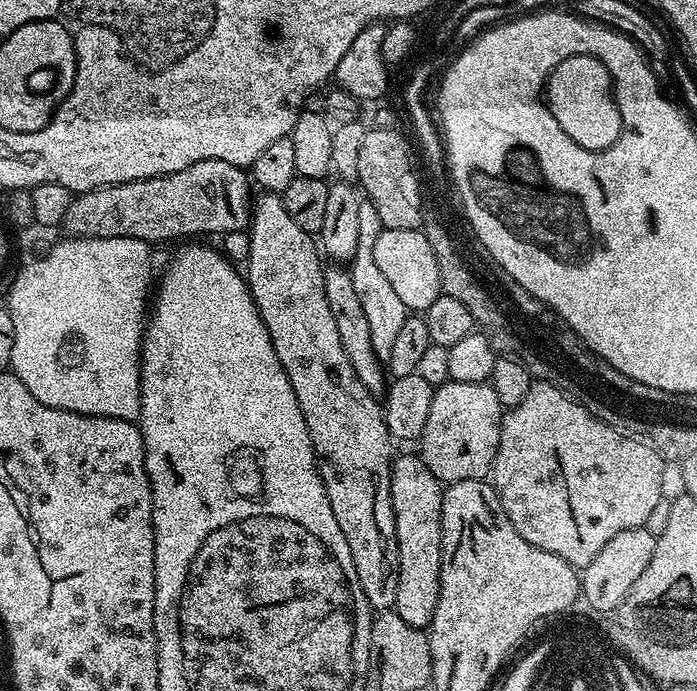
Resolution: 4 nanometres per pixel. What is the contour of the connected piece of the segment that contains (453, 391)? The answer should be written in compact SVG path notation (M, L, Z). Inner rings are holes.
M448 380L433 391L426 430L418 441L418 454L430 466L430 474L445 485L482 480L491 473L500 441L502 409L498 394L488 382Z

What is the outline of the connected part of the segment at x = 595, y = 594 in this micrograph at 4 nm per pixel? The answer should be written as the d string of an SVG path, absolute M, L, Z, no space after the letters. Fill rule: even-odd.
M648 527L622 530L622 534L614 534L598 554L594 554L594 562L590 562L582 569L580 576L580 591L583 603L588 603L596 612L615 613L617 606L630 594L634 582L642 578L642 570L652 557L656 545L656 537L650 534Z

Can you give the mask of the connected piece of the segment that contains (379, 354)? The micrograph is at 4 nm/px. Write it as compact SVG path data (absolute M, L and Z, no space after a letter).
M366 198L361 199L358 206L358 250L350 262L350 271L354 290L358 293L358 299L362 301L362 310L370 322L370 342L374 342L374 354L381 362L387 362L390 358L390 349L398 339L402 322L406 322L410 315L402 298L398 298L398 293L392 289L382 270L378 270L378 262L374 262L374 242L378 242L378 234L384 229L382 218L378 218L378 210L374 210L374 206Z

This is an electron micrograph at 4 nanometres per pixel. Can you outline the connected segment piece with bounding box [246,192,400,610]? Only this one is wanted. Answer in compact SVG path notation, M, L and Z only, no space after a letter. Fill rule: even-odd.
M275 192L255 197L247 236L248 288L272 339L274 354L278 354L278 362L282 362L290 386L294 386L294 398L302 406L330 507L342 534L346 534L346 546L350 546L350 558L354 558L354 570L358 570L358 586L362 586L362 594L373 610L395 609L400 563L390 494L394 441L384 421L381 401L358 382L358 374L354 374L354 366L342 350L334 314L330 314L330 302L326 302L321 249L313 233L302 230L286 214L284 201Z

